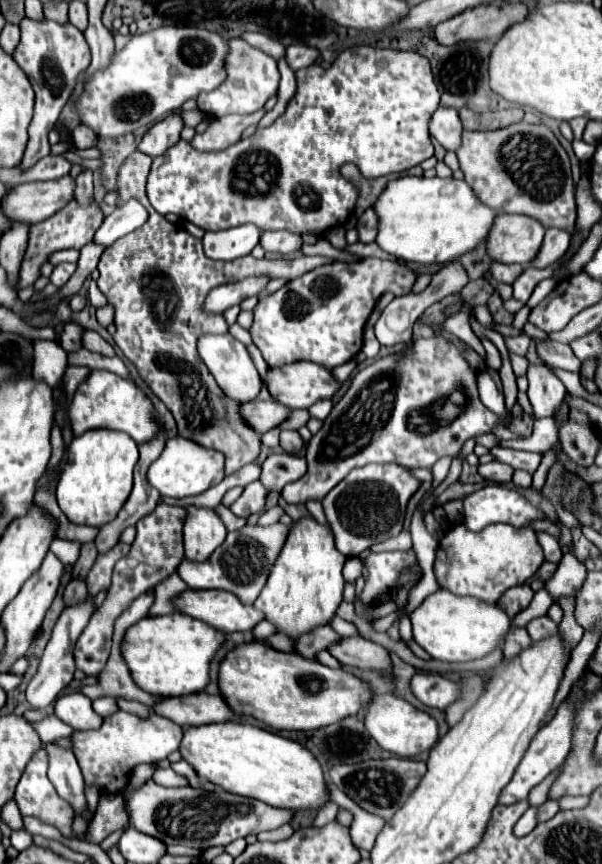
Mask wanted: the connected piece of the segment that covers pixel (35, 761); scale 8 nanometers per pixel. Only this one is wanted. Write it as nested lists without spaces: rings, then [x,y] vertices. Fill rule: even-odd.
[[[37,751],[25,767],[25,773],[15,789],[15,803],[23,817],[37,817],[43,823],[57,827],[65,837],[73,837],[71,823],[75,813],[47,779],[45,751]]]

